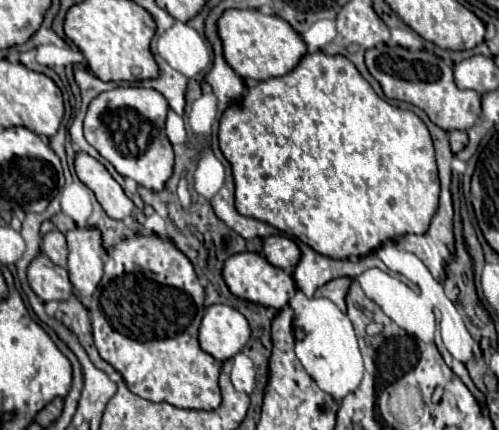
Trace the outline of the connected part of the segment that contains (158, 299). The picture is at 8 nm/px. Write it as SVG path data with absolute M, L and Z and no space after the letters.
M137 236L133 240L121 240L115 248L113 254L109 254L105 258L105 274L103 280L99 282L99 288L95 290L91 304L89 304L89 314L91 314L91 322L93 322L93 338L95 338L95 346L101 354L101 358L105 362L109 362L125 380L125 384L129 386L129 390L149 402L167 402L173 404L177 408L187 408L187 410L215 410L221 404L221 394L219 394L219 386L217 386L217 378L219 378L219 370L221 370L221 362L217 362L213 356L209 356L207 352L201 350L199 340L197 340L197 332L199 332L199 324L205 312L205 292L203 286L199 284L199 278L191 266L191 262L175 248L173 242L163 240L159 236Z

